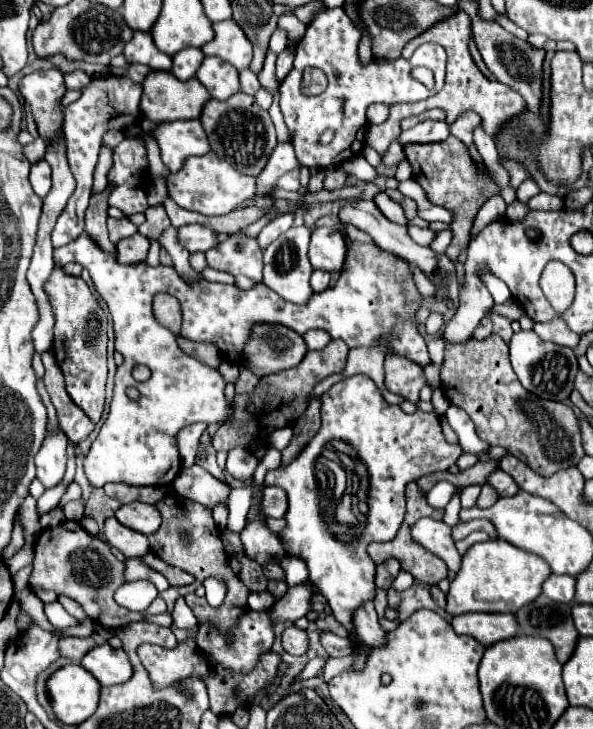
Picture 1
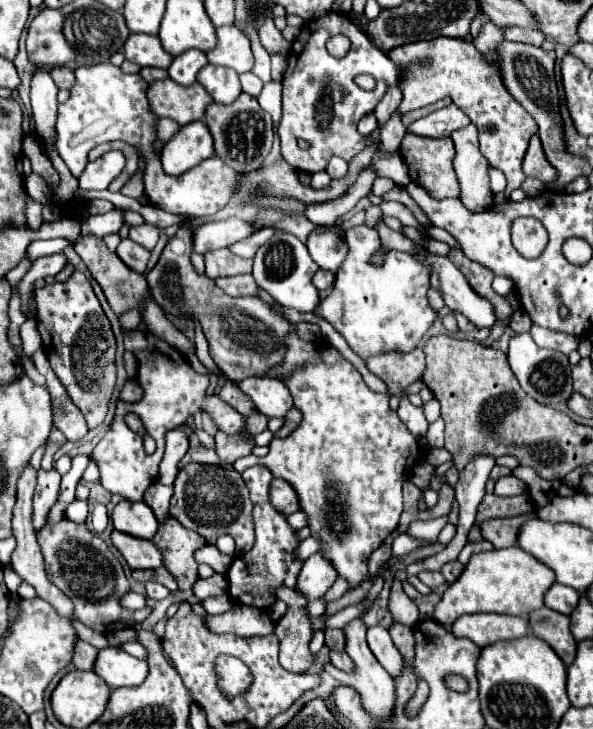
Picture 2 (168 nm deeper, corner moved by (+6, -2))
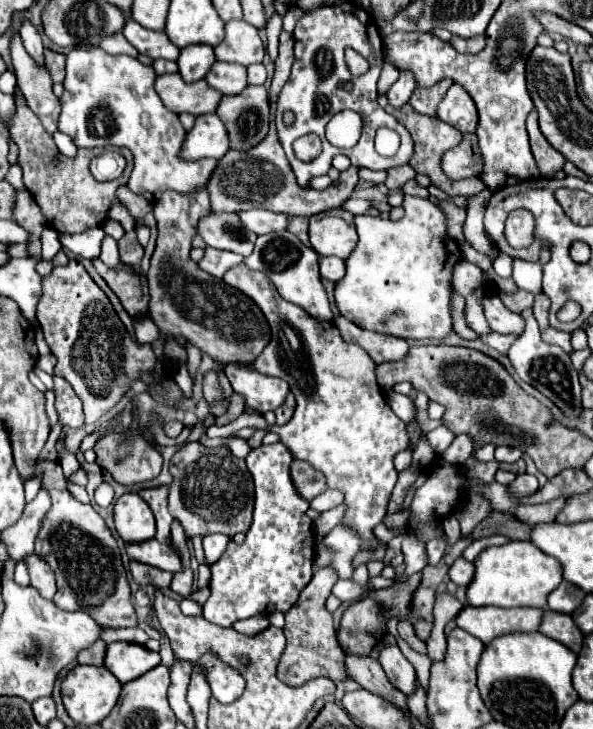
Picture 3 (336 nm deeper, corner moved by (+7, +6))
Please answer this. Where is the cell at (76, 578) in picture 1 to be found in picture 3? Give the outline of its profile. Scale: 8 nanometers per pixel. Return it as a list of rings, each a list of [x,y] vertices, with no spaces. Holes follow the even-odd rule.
[[[37,462],[35,476],[43,476],[41,484],[51,494],[51,510],[43,518],[35,552],[51,566],[57,580],[55,604],[63,610],[83,610],[105,626],[137,626],[137,614],[131,604],[131,588],[127,582],[121,554],[111,530],[91,504],[77,502],[69,490],[63,470],[57,462]]]

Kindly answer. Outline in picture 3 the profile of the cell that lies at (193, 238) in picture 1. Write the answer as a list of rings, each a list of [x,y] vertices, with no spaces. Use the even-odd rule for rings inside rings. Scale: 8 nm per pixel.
[[[245,210],[245,212],[237,212],[237,216],[241,224],[255,234],[269,234],[275,230],[285,230],[287,226],[285,214],[277,214],[269,210]]]

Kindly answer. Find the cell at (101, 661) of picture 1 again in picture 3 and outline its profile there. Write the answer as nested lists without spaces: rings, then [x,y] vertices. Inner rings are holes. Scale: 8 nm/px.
[[[113,642],[113,644],[107,644],[105,668],[121,684],[139,678],[141,674],[145,674],[151,668],[155,668],[159,662],[161,662],[159,654],[147,650],[145,646],[129,644],[129,642]]]

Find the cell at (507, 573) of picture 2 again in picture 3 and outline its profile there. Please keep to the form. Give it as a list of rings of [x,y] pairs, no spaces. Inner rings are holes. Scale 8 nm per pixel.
[[[507,542],[503,546],[493,546],[477,556],[473,580],[467,586],[467,602],[471,606],[533,606],[543,608],[547,606],[547,594],[559,586],[561,578],[561,564],[543,554],[531,542]]]

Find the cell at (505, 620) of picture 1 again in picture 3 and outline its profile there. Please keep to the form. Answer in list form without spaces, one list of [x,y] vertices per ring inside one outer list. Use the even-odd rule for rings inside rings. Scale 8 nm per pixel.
[[[465,606],[457,614],[457,626],[489,644],[493,638],[511,632],[535,632],[543,612],[539,608]]]

